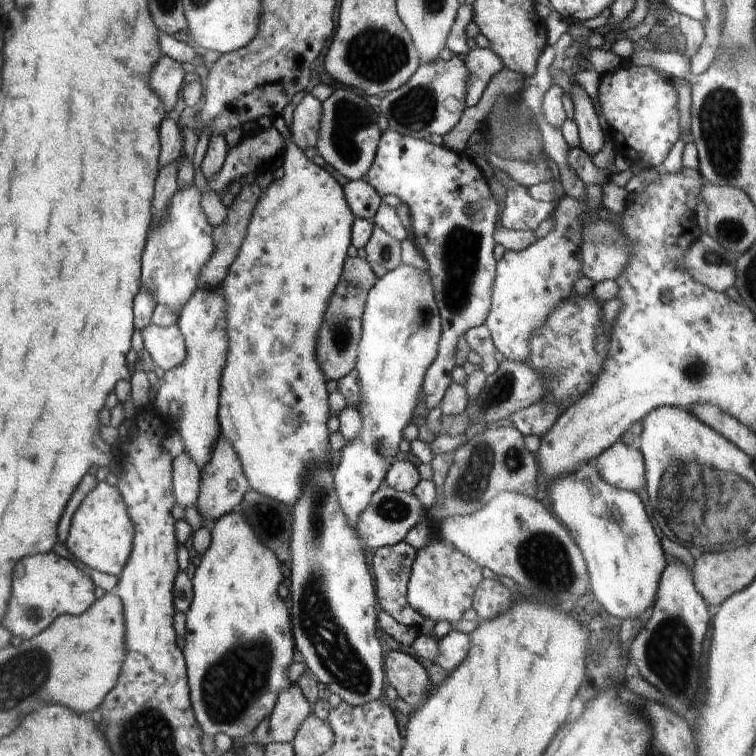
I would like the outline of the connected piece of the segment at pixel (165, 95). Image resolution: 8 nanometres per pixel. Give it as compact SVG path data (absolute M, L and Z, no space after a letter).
M166 55L160 57L160 60L154 66L154 70L152 70L152 88L164 101L167 114L176 104L178 92L184 85L182 80L184 80L186 73L182 63Z

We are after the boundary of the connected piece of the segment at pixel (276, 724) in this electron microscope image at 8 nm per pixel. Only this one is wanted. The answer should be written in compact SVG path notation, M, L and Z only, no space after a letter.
M292 683L277 698L269 716L269 735L272 743L292 743L302 721L312 713L300 687Z

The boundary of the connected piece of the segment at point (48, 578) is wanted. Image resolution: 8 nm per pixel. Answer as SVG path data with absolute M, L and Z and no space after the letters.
M54 551L36 554L32 558L24 558L24 562L20 562L20 566L16 566L16 596L12 596L12 604L8 606L8 612L6 612L2 626L7 628L12 636L18 636L23 640L31 639L42 633L47 626L53 624L60 616L78 616L86 613L94 602L94 583L85 570L80 570L72 561L60 557Z

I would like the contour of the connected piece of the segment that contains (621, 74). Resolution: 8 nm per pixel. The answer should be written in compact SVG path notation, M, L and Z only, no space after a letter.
M628 58L621 59L619 67L612 74L601 77L598 100L602 114L613 135L613 141L625 146L627 157L639 164L639 168L660 168L680 136L678 94L675 86L660 76L656 69L649 66L638 66Z

